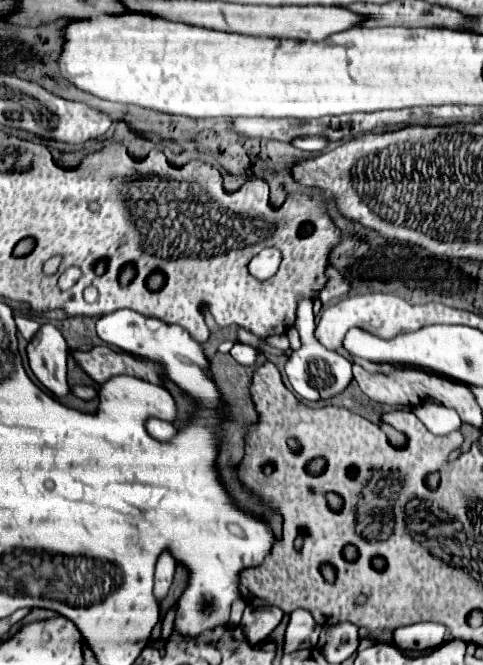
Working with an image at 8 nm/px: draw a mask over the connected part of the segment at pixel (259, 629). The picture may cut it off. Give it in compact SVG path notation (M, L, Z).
M248 606L244 610L244 618L242 618L240 628L242 628L244 636L248 638L248 642L252 646L258 646L280 624L282 616L284 616L284 612L280 608L274 608L274 606L272 608L252 608L252 606Z

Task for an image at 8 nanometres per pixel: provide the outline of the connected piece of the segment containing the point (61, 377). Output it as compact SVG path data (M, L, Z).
M44 324L26 350L34 376L56 398L66 396L70 392L66 382L68 346L60 330L52 324Z

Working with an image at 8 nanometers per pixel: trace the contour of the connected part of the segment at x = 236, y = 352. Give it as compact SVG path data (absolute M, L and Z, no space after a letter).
M234 344L234 348L230 350L232 358L236 362L240 362L242 366L252 366L256 362L256 354L258 350L254 346L248 346L248 344Z

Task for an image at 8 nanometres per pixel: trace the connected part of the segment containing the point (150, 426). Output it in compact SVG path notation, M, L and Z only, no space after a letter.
M148 418L146 420L146 430L152 434L152 438L156 440L170 440L174 434L176 434L176 428L174 424L170 422L164 422L164 420L158 420L158 418Z

